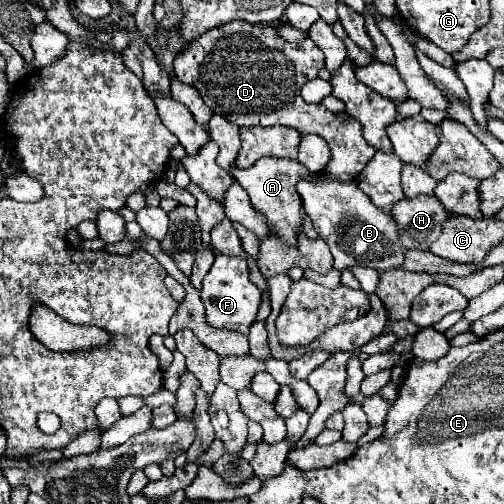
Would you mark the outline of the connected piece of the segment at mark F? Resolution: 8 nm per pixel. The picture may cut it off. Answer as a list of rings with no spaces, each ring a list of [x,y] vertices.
[[[218,253],[208,275],[202,281],[200,299],[206,307],[206,321],[218,329],[232,329],[248,335],[248,327],[256,321],[262,291],[250,281],[248,261],[244,257],[232,257]]]

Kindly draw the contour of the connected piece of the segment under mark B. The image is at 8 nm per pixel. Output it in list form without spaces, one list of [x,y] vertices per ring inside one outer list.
[[[320,173],[320,181],[316,183],[300,181],[298,193],[314,229],[328,243],[334,265],[368,265],[376,271],[386,271],[404,263],[404,247],[400,245],[396,221],[392,221],[390,213],[378,209],[356,183],[328,181],[324,173]]]

